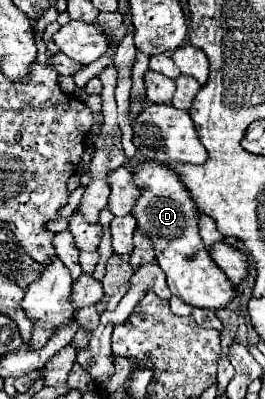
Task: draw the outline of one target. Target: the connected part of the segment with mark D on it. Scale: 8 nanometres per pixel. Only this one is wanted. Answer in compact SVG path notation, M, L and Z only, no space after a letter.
M141 158L135 162L133 178L141 194L131 214L135 216L139 230L153 242L157 264L167 276L171 294L179 296L191 306L209 310L225 308L233 300L235 288L203 246L199 236L199 208L195 206L189 190L183 186L181 176L169 166Z

